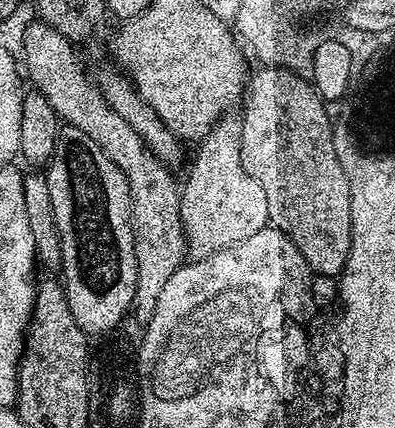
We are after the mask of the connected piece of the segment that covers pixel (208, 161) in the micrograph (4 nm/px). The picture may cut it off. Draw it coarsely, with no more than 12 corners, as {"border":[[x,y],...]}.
{"border":[[241,120],[198,142],[179,194],[192,258],[268,228]]}

